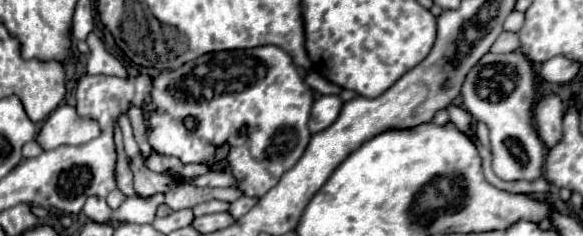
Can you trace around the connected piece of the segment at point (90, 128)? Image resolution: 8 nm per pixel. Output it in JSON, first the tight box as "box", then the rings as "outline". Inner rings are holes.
{"box":[37,104,101,150],"outline":[[[65,104],[53,110],[51,116],[43,122],[37,134],[37,144],[43,150],[53,150],[61,144],[79,146],[79,144],[89,142],[89,138],[97,138],[99,132],[101,130],[97,122],[89,118],[77,118],[75,108]]]}

